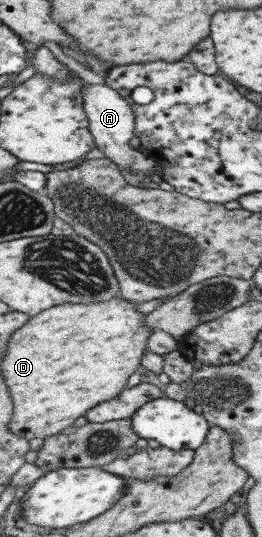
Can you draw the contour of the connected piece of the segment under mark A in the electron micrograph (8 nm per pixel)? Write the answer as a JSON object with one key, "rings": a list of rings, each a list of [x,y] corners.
{"rings":[[[100,84],[84,85],[81,96],[83,96],[82,110],[87,118],[87,128],[95,146],[104,153],[104,157],[111,160],[129,181],[151,173],[154,170],[153,160],[146,158],[142,151],[128,147],[128,141],[133,136],[134,121],[127,102],[115,90]]]}

